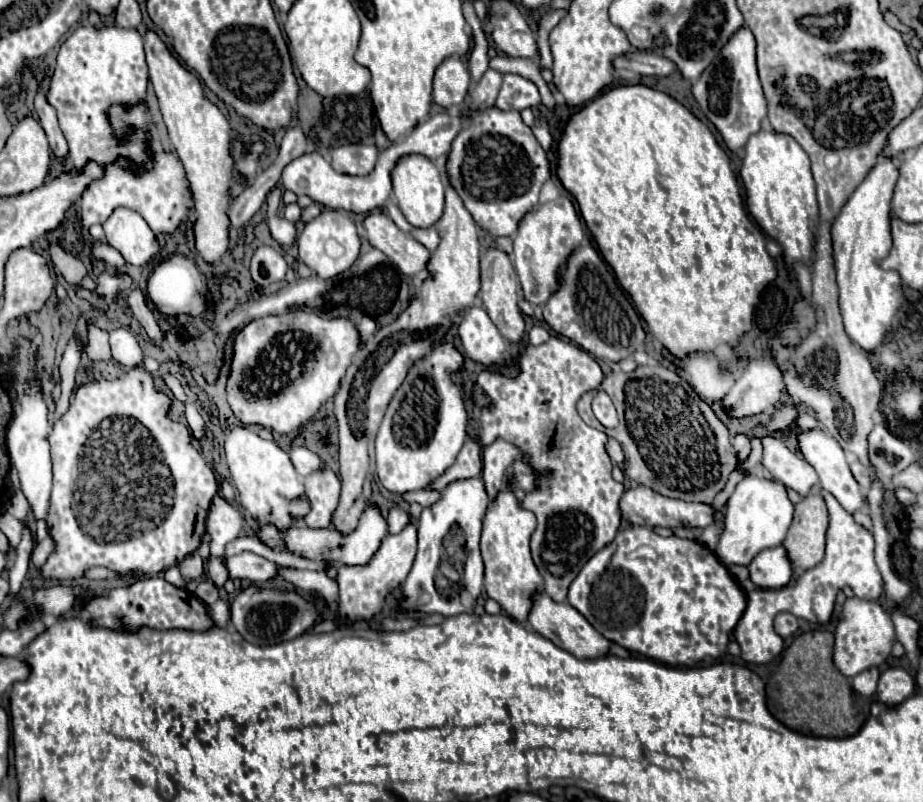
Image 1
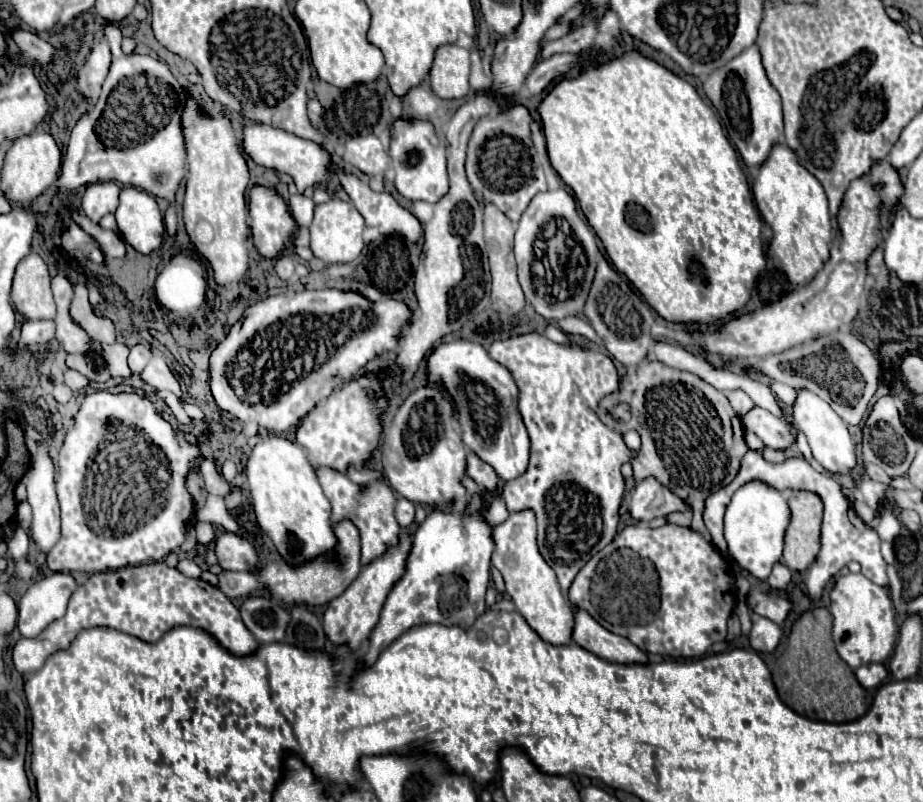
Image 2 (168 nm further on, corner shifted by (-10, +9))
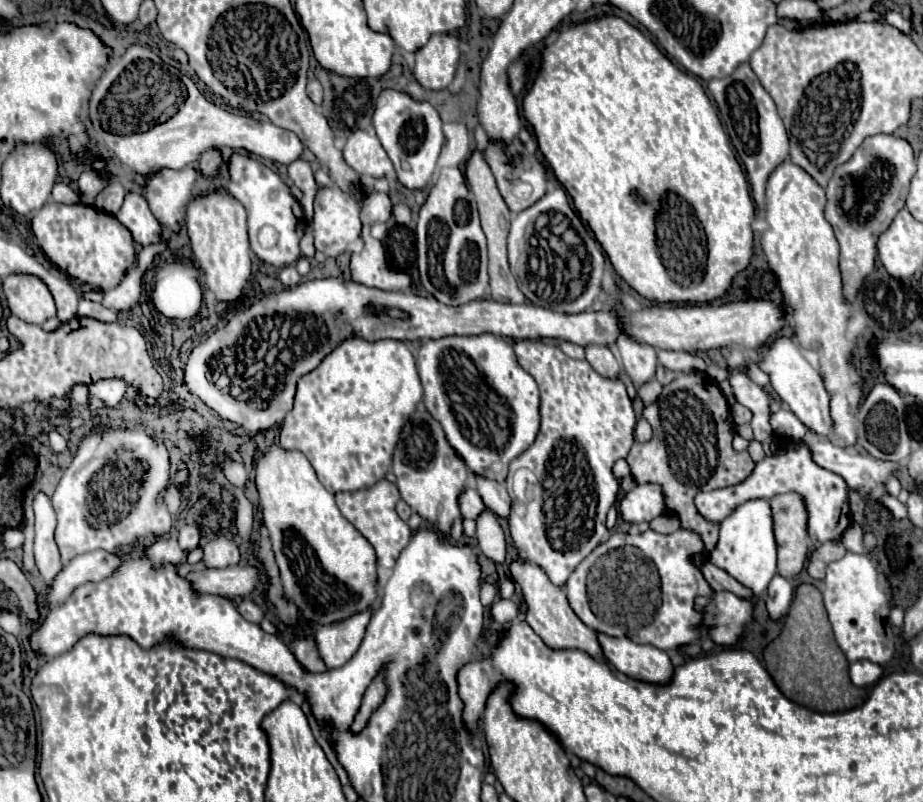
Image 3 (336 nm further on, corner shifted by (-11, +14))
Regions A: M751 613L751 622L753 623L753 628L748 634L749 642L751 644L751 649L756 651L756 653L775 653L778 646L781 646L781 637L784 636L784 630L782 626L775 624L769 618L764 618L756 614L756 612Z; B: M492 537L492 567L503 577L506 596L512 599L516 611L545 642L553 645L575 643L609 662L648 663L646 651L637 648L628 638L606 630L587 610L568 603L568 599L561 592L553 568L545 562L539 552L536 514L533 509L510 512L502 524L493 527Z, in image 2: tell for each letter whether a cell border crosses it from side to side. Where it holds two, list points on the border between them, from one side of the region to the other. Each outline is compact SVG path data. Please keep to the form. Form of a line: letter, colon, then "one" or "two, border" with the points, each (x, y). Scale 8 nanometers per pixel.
A: one
B: two, border (570, 604), (569, 607), (573, 618), (570, 634), (572, 642)

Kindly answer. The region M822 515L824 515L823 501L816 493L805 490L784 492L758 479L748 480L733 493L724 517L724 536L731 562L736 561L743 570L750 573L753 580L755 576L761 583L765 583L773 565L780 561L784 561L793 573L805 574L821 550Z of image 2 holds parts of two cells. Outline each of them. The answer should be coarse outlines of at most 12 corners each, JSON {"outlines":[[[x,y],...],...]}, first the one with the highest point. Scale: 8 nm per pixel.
{"outlines":[[[748,480],[731,497],[731,562],[765,583],[782,561],[786,492]],[[788,490],[782,561],[804,573],[821,550],[818,494]]]}

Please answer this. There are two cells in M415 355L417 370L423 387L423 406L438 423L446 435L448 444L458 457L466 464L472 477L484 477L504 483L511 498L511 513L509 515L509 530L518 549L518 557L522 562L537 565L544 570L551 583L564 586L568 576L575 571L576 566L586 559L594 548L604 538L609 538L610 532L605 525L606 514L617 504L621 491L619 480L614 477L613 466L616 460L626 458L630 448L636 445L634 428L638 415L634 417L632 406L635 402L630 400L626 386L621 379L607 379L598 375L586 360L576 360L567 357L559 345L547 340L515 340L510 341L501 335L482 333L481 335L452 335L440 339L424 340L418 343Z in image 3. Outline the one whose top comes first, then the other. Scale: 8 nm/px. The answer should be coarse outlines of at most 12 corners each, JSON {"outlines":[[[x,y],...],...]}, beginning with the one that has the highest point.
{"outlines":[[[510,339],[418,343],[423,406],[472,477],[540,429]],[[512,341],[541,395],[510,462],[520,560],[564,586],[609,538],[635,402],[558,343]]]}

